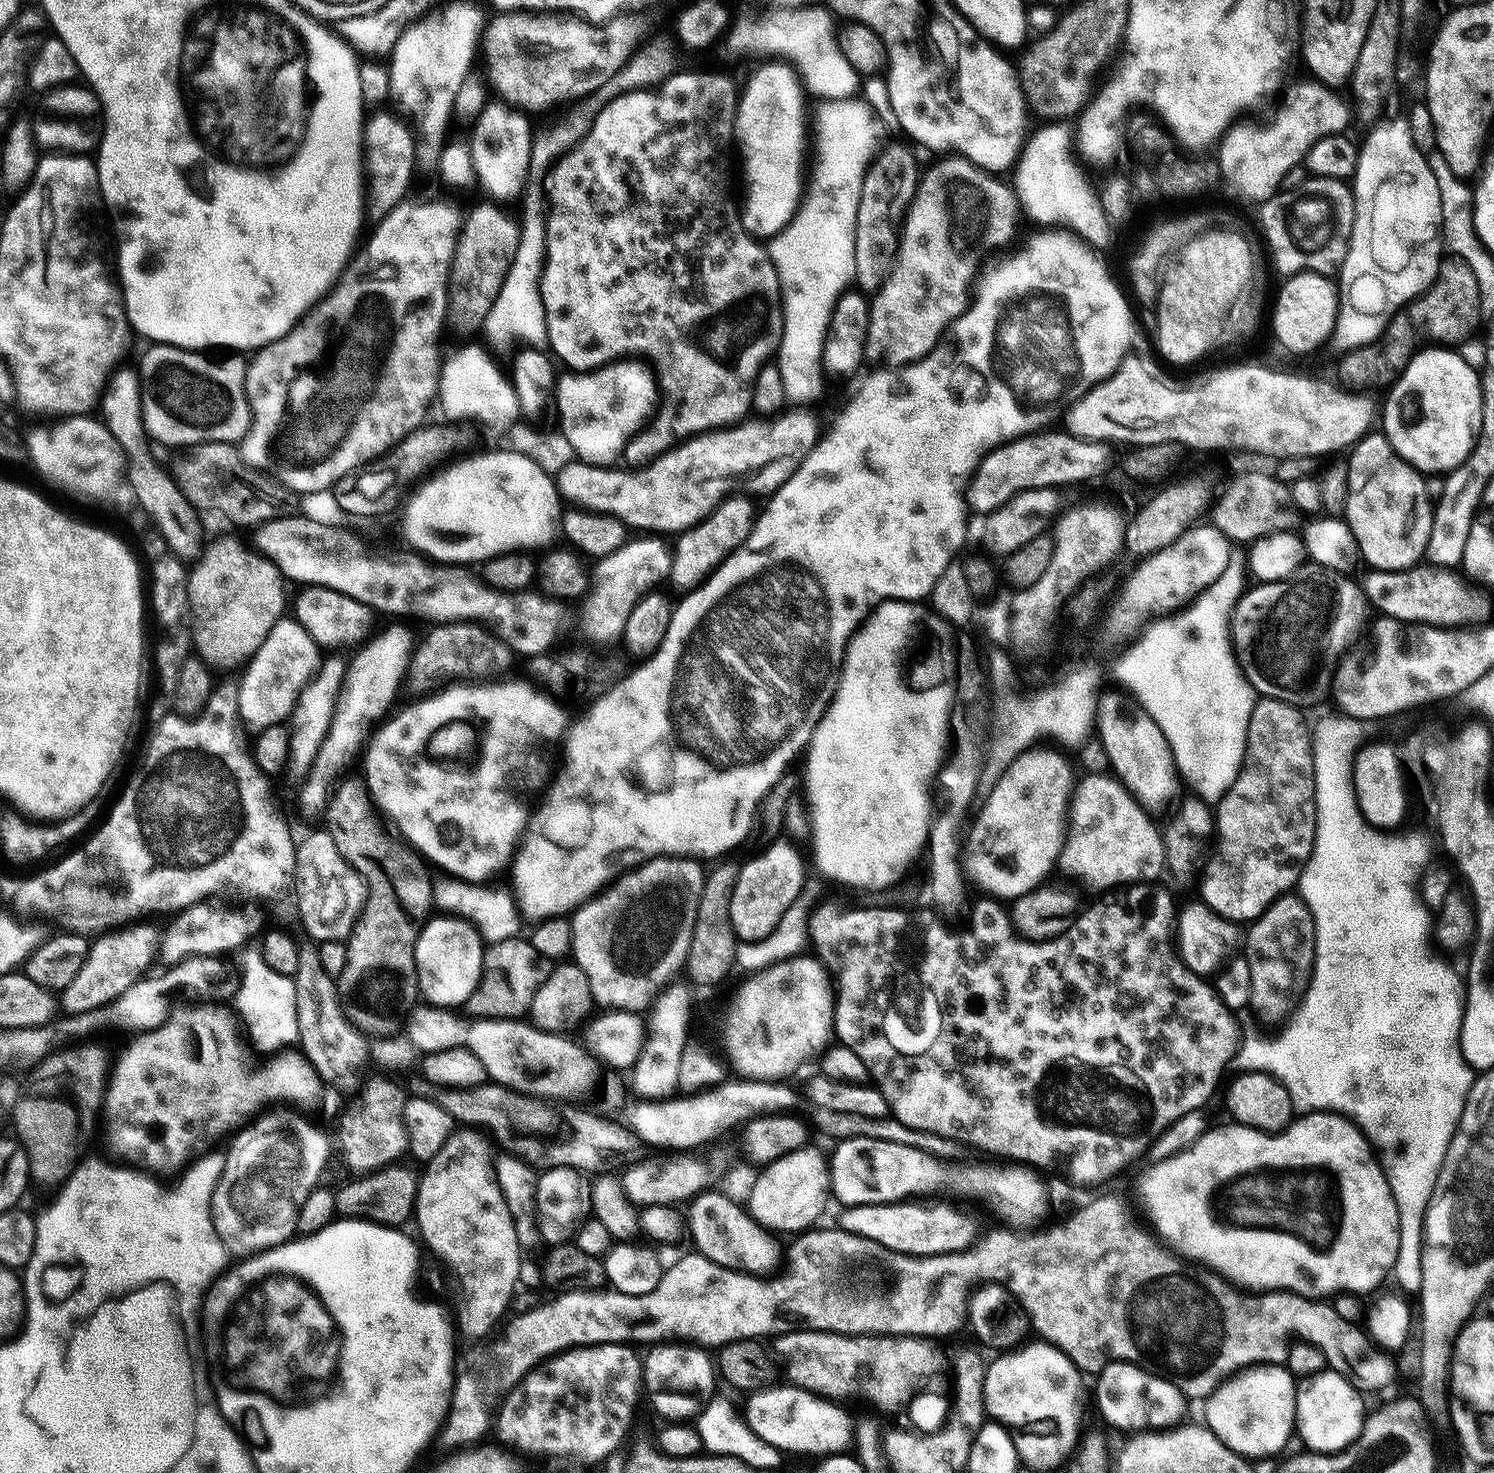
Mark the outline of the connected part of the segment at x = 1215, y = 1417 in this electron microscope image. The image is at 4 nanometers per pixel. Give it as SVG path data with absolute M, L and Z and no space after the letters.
M1257 1364L1222 1379L1203 1401L1203 1423L1239 1456L1272 1456L1294 1436L1297 1381L1287 1367Z

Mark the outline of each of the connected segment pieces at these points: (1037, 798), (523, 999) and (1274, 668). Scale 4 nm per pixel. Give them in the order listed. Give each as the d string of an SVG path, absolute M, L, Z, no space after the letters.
M1035 746L1021 752L1005 773L998 778L994 788L983 797L984 805L976 816L976 821L967 829L968 849L962 852L963 875L981 888L981 893L1004 902L1018 899L1022 894L1041 887L1048 871L1055 867L1060 857L1060 849L1065 842L1066 809L1074 791L1072 768L1061 751L1054 752L1050 746Z
M511 940L493 943L484 953L484 973L480 976L474 994L462 1006L463 1011L472 1018L486 1020L518 1020L529 1015L524 1004L533 1007L537 999L536 970L542 964L542 957L526 942L522 946L514 946Z
M1319 566L1310 568L1278 582L1257 583L1256 588L1249 587L1234 606L1230 625L1232 653L1236 655L1236 663L1244 671L1253 693L1278 698L1301 710L1309 710L1324 699L1329 699L1332 677L1336 674L1340 659L1363 632L1365 635L1370 620L1368 598L1364 595L1363 587L1357 581L1356 584L1352 581L1351 575L1329 572Z

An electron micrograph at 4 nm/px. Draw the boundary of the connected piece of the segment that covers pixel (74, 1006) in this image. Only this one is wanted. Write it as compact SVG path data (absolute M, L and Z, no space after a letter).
M137 922L97 935L91 941L82 970L78 970L74 982L64 988L63 1011L67 1015L78 1015L106 1006L143 979L149 971L147 968L157 959L157 948L152 945L152 936L157 931L157 925L152 922Z

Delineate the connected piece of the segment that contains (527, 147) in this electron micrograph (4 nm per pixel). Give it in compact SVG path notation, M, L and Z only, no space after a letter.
M498 100L489 101L472 124L472 136L468 138L475 181L489 195L489 199L504 203L519 199L528 181L531 162L533 127L530 128L529 117Z

